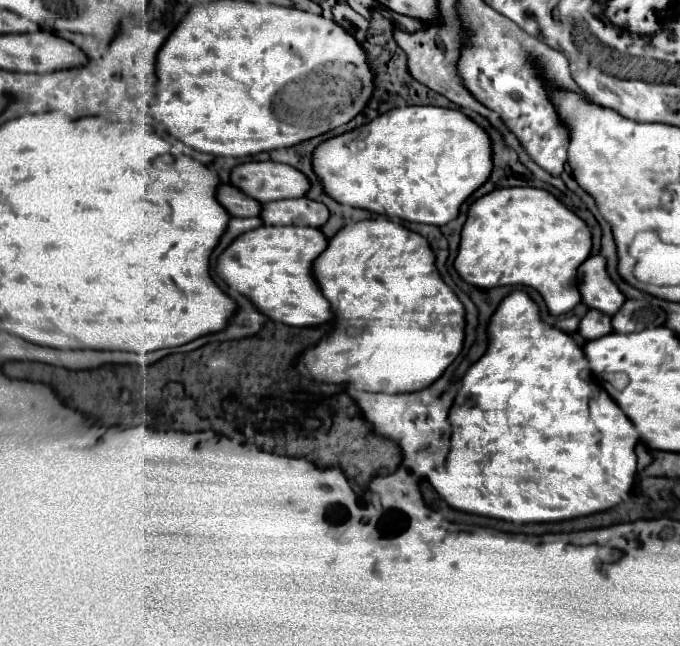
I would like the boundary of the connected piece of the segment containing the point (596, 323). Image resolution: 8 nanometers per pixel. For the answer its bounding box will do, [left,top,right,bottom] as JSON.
[578,311,612,341]

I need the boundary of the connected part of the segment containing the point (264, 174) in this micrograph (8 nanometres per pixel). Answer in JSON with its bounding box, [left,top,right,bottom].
[230,161,308,203]

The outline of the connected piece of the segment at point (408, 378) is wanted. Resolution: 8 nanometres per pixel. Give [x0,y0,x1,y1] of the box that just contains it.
[294,217,464,393]

